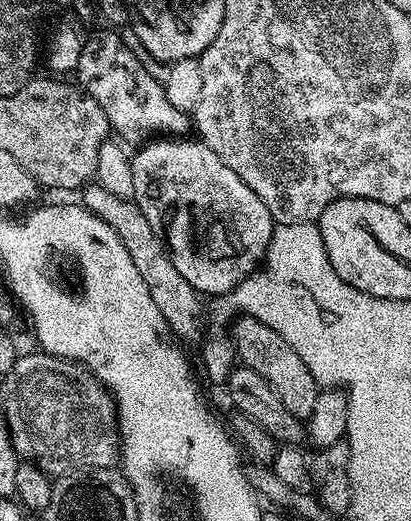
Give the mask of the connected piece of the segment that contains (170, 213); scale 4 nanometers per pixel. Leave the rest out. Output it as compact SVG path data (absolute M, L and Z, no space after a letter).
M151 139L136 148L139 150L131 157L133 191L135 192L133 200L145 215L145 219L149 219L149 227L153 227L153 231L157 231L157 235L162 237L163 246L166 247L167 254L173 259L173 267L177 267L177 271L181 271L182 277L201 295L207 295L207 293L227 295L259 269L271 242L271 236L275 234L277 223L269 215L269 207L265 207L265 203L261 203L261 199L257 199L253 187L249 187L249 183L245 183L245 179L241 179L241 175L237 175L237 171L233 171L233 167L225 167L225 163L221 163L221 155L214 153L204 141L187 140L191 139Z

